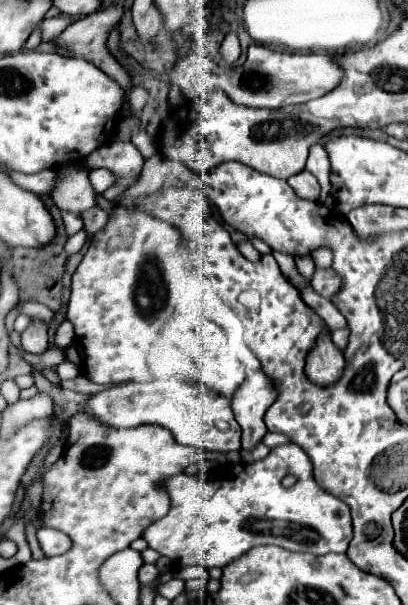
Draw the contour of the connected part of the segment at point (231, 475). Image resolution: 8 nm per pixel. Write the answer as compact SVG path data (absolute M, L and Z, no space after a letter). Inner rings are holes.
M284 444L272 448L272 452L264 460L256 460L250 464L222 466L208 474L176 474L166 482L172 508L168 516L148 526L144 532L144 540L148 546L162 556L170 558L178 566L198 564L202 568L224 568L232 560L244 556L248 550L256 546L274 544L292 552L312 552L312 554L328 554L328 552L346 552L352 540L352 518L350 508L336 496L324 492L312 476L312 464L304 450L296 444ZM294 474L296 484L292 488L282 486L282 478Z

